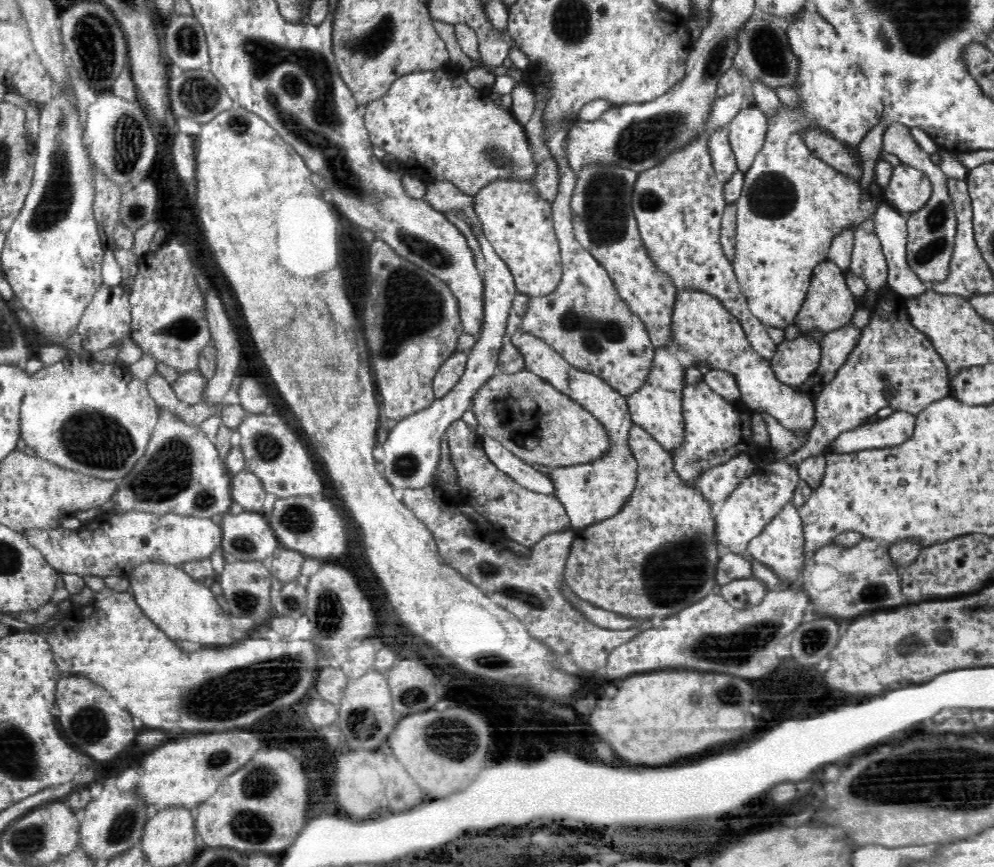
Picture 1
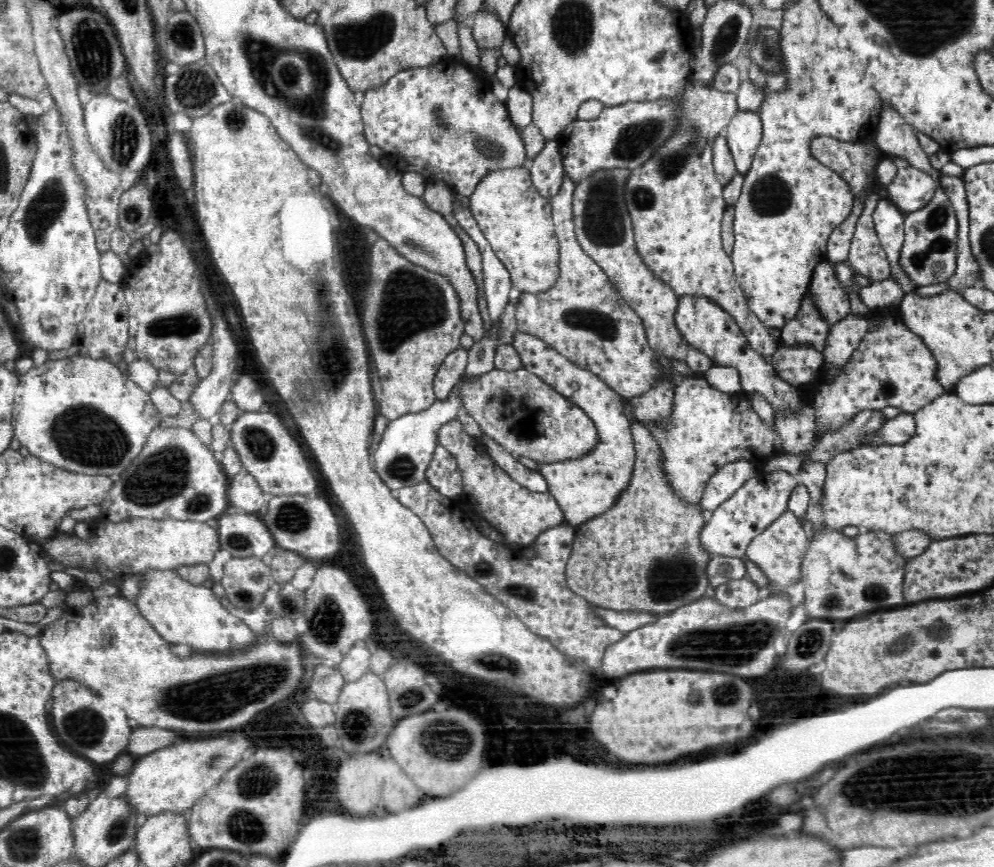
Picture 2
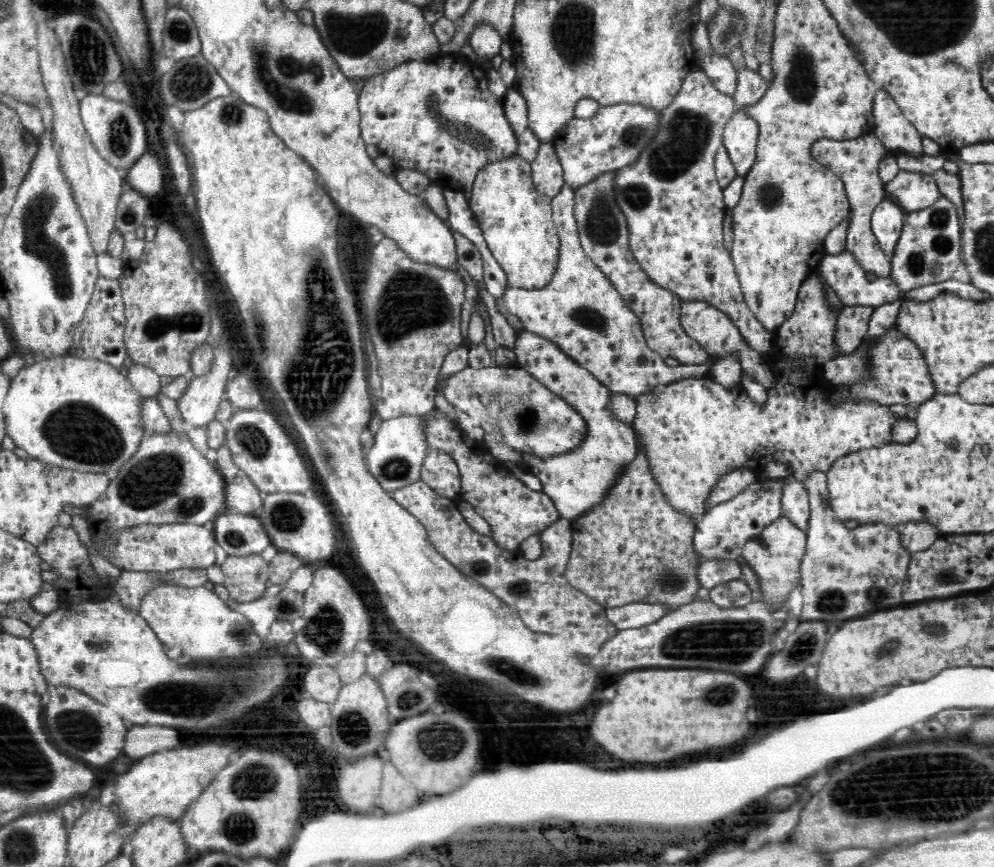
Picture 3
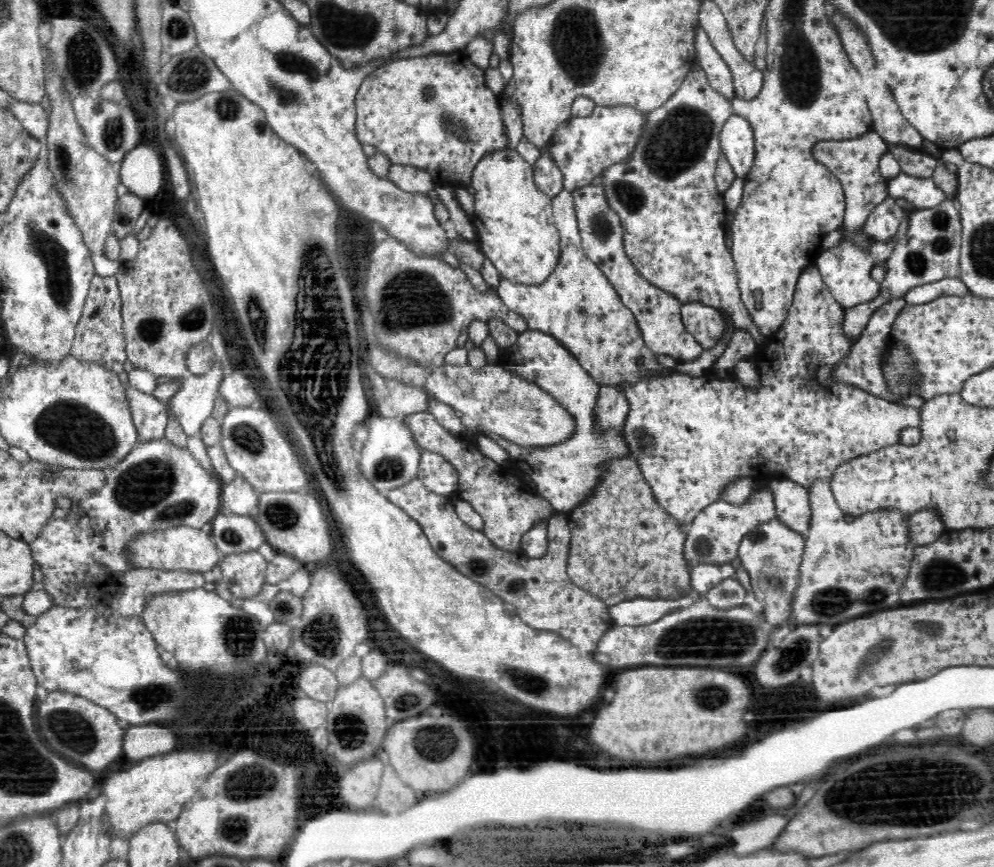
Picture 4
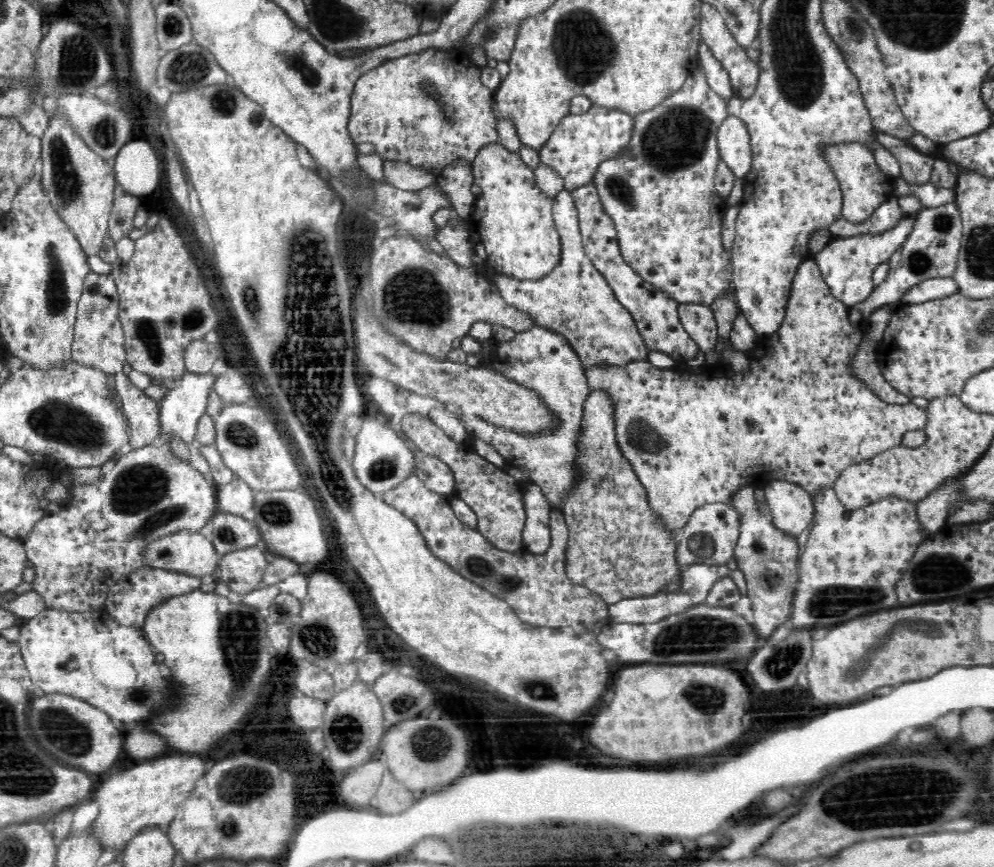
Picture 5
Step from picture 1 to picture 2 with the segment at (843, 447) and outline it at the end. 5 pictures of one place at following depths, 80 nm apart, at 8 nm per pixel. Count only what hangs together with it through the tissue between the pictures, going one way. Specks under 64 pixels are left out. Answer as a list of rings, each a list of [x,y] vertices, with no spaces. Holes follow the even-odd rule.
[[[900,411],[894,418],[886,420],[882,428],[864,440],[864,445],[900,445],[916,434],[913,413]]]

